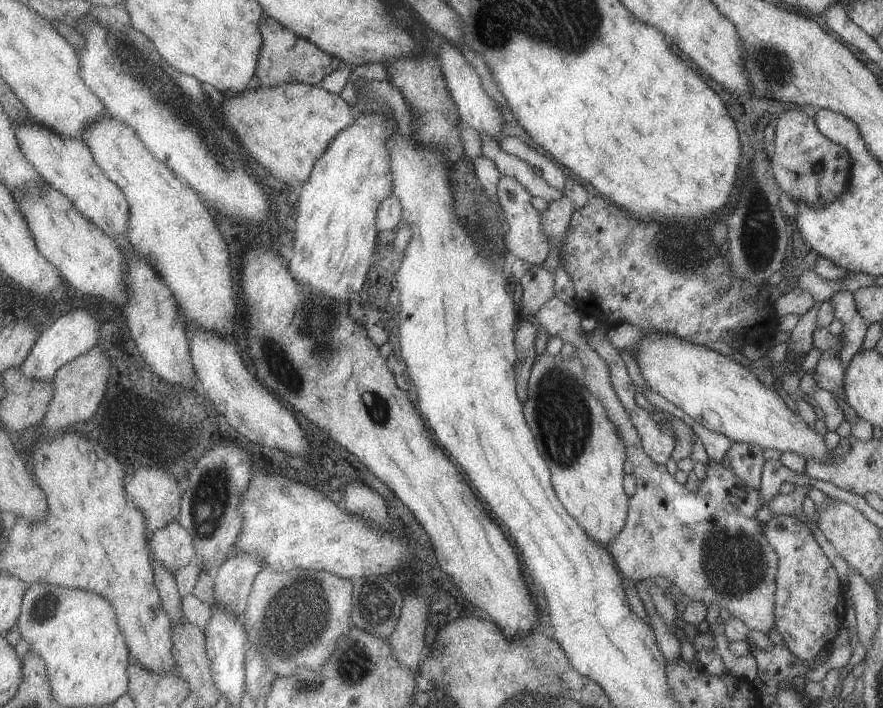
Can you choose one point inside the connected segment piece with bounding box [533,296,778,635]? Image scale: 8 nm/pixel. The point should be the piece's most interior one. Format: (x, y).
(708, 543)

